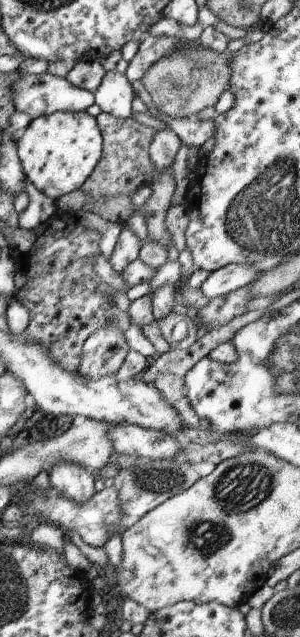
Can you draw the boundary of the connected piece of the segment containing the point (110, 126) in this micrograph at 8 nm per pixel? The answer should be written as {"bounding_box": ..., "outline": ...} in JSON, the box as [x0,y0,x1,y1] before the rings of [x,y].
{"bounding_box":[80,113,157,200],"outline":[[[99,113],[95,120],[102,138],[102,147],[93,172],[80,186],[87,198],[89,200],[101,198],[102,200],[103,197],[110,197],[113,194],[123,194],[130,198],[133,190],[140,184],[149,187],[154,170],[148,155],[148,146],[157,131],[137,123],[131,117],[118,119],[107,113]]]}

